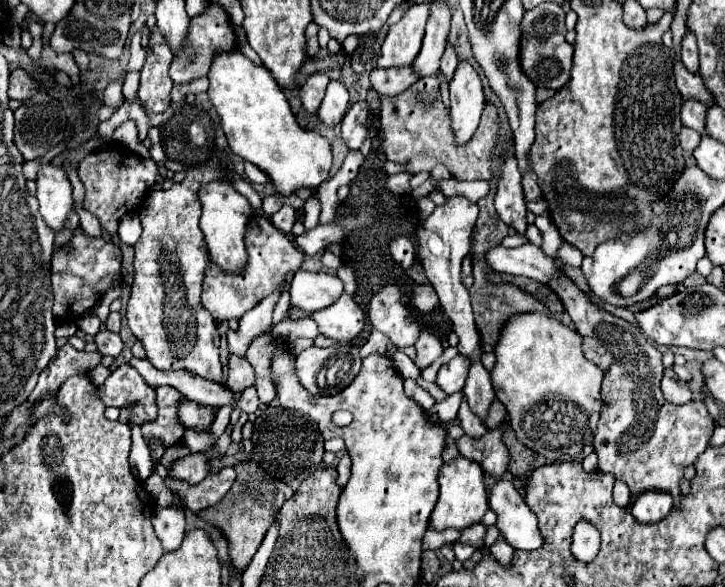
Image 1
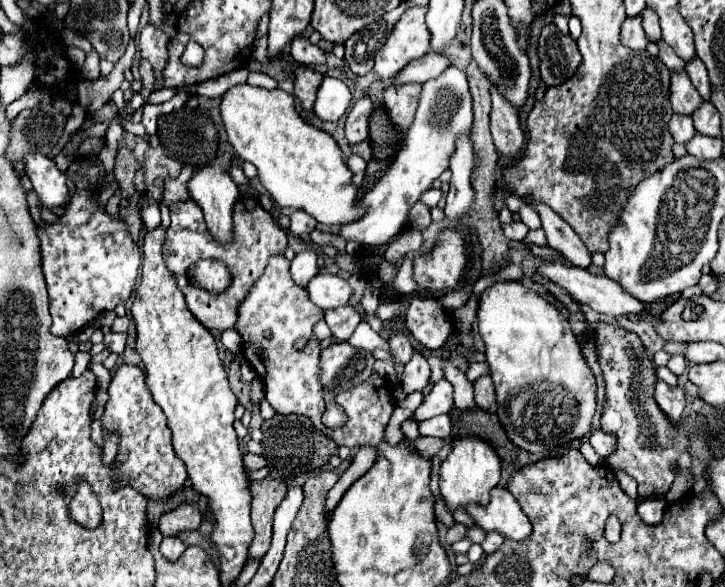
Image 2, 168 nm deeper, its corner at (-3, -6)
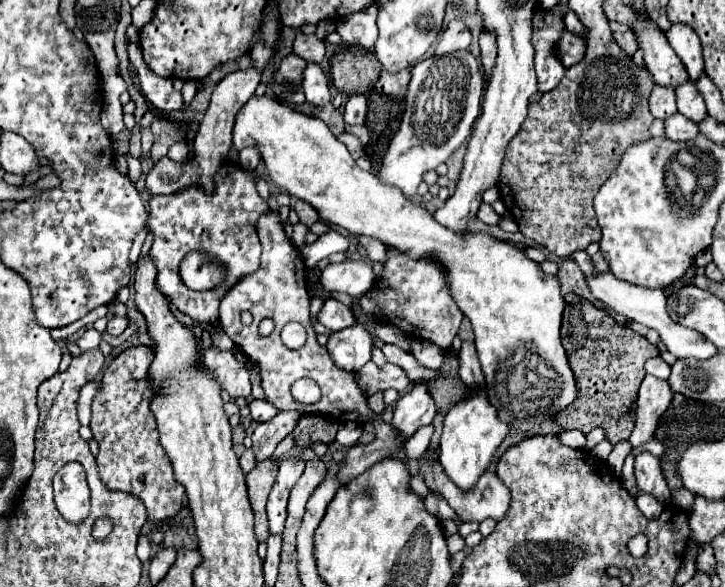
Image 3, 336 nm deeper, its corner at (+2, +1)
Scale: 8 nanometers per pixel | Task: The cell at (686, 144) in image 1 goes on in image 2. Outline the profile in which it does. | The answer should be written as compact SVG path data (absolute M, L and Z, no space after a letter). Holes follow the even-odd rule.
M674 113L672 121L668 123L668 127L670 127L670 133L672 133L676 143L684 143L684 141L688 141L696 133L696 129L692 125L692 119L688 115Z

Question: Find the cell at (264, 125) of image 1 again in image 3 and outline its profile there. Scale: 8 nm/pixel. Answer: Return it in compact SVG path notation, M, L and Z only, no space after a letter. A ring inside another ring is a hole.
M267 94L251 96L235 116L233 148L243 150L249 146L259 150L261 160L265 162L275 186L287 192L289 196L295 196L303 202L311 202L323 222L337 224L349 234L365 234L377 238L383 244L395 246L397 250L413 258L431 256L447 268L451 296L455 298L459 310L471 320L475 332L475 346L487 382L487 398L495 406L499 420L505 422L511 430L529 432L537 426L537 422L541 424L545 420L555 418L561 410L565 410L577 400L577 380L561 342L563 298L559 292L557 276L543 274L539 270L539 264L529 260L513 244L507 244L487 234L467 232L465 236L461 236L439 226L419 202L405 200L397 188L383 186L375 174L361 170L351 158L345 144L341 144L333 136L333 132L323 120L291 110L289 106L283 106Z

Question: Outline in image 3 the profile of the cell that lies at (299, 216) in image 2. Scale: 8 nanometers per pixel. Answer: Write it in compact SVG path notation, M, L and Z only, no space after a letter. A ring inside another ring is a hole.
M297 200L297 202L295 202L295 212L297 212L297 216L299 216L299 222L303 222L305 226L311 226L311 224L315 224L315 222L319 220L317 210L315 210L311 204L303 202L303 200Z

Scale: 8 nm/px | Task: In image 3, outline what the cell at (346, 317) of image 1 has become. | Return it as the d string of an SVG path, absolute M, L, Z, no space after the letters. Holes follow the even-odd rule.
M329 298L329 300L325 300L325 304L323 304L321 312L319 312L319 322L323 326L327 326L329 330L337 332L337 330L353 326L355 324L355 316L353 316L351 308L347 308L345 304L341 304L335 298Z

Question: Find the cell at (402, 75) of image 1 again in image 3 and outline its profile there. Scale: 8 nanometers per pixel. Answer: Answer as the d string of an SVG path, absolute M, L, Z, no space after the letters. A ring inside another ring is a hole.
M453 20L453 22L443 30L443 36L441 36L439 44L435 46L435 52L433 52L433 54L443 56L443 54L457 52L457 50L467 50L467 48L469 48L469 42L471 42L471 34L469 34L469 30L465 28L465 24L459 22L459 20Z

